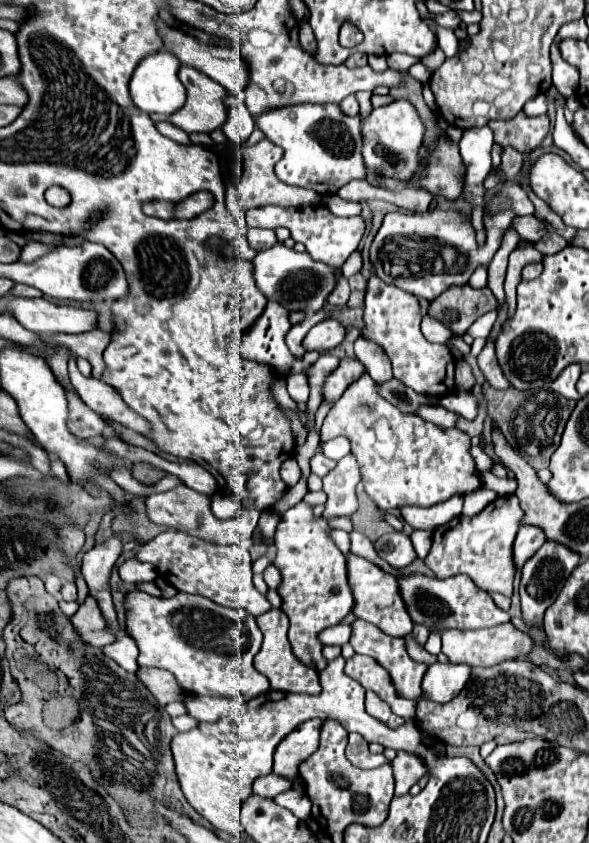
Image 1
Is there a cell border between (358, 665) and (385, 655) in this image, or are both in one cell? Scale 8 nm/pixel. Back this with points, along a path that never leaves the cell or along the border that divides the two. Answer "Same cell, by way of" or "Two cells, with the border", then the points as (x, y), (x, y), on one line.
Two cells, with the border (356, 653), (374, 658), (387, 670), (388, 675), (391, 675), (391, 680), (399, 694), (402, 694), (405, 698), (418, 701)

